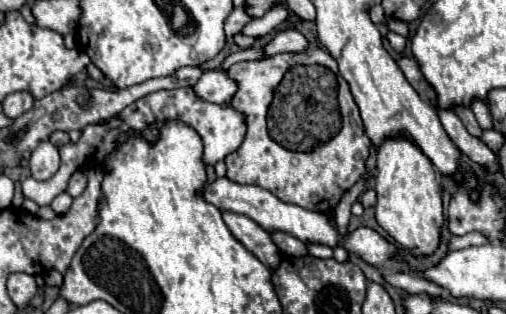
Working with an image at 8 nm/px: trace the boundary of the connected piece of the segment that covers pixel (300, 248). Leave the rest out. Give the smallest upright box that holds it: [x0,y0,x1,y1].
[272,232,308,256]

